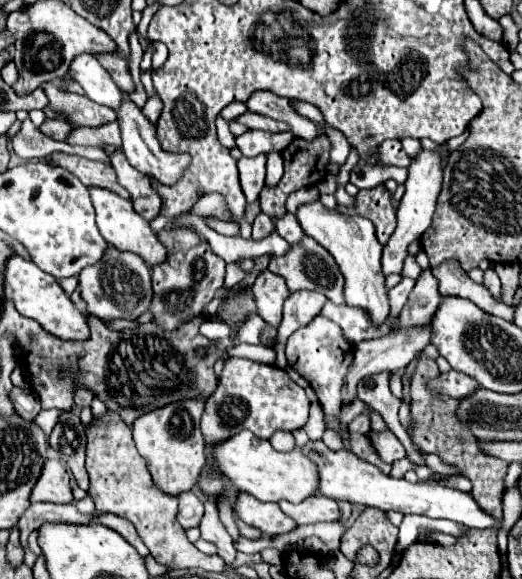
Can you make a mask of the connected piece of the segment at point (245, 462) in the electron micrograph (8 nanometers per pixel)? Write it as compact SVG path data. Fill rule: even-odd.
M243 430L241 434L229 438L229 442L221 442L221 446L213 448L213 458L219 466L219 470L243 492L253 494L261 502L293 502L299 504L309 496L315 496L319 492L319 474L317 464L313 464L303 452L303 444L307 442L305 432L301 430L301 436L297 436L297 444L291 452L277 452L269 440L261 440L253 436L249 430Z

